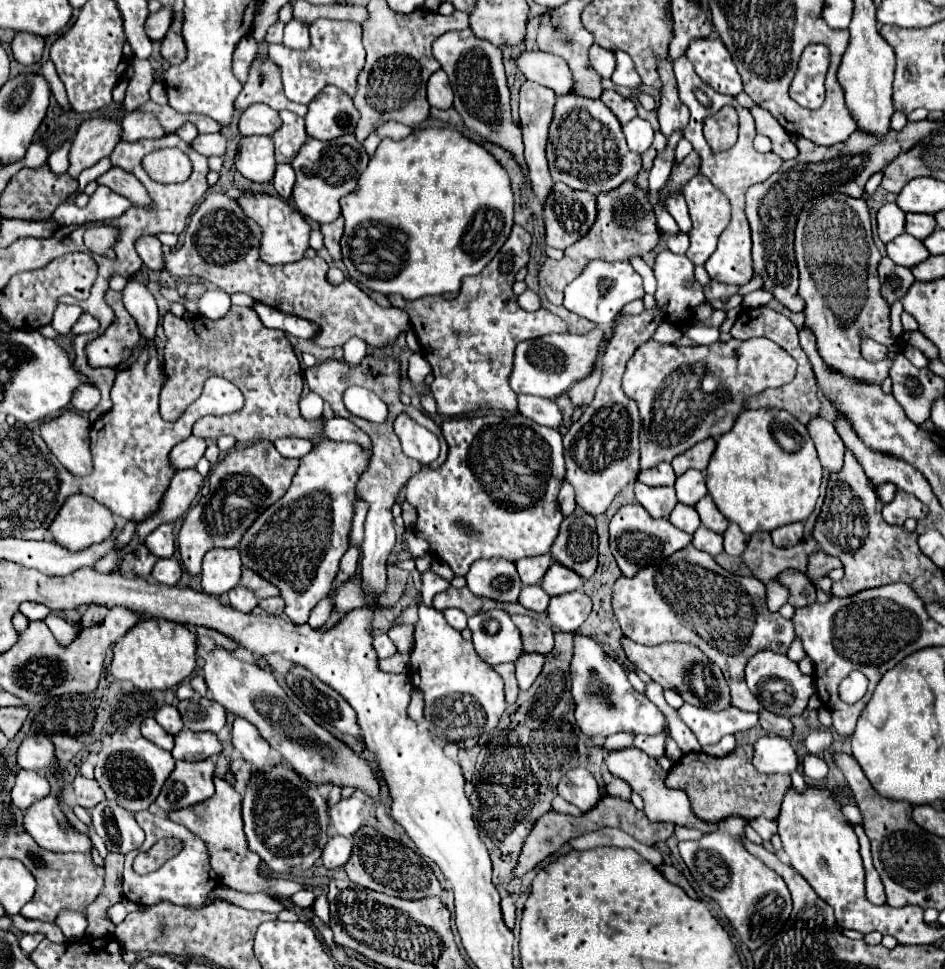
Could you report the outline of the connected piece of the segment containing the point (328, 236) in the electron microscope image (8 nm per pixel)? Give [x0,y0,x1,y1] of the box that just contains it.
[321,216,343,260]

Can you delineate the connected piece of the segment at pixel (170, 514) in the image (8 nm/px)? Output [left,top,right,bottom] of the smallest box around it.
[137,470,201,542]

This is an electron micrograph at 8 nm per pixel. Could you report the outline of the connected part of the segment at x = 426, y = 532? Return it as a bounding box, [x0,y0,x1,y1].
[405,414,565,576]

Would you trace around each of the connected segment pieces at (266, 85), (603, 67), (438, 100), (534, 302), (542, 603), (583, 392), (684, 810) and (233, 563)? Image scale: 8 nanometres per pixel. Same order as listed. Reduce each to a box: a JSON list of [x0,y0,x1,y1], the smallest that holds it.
[[235,58,307,116],[589,44,615,78],[427,70,453,110],[517,290,541,312],[519,586,549,612],[569,362,601,406],[605,748,719,834],[201,548,241,596]]

